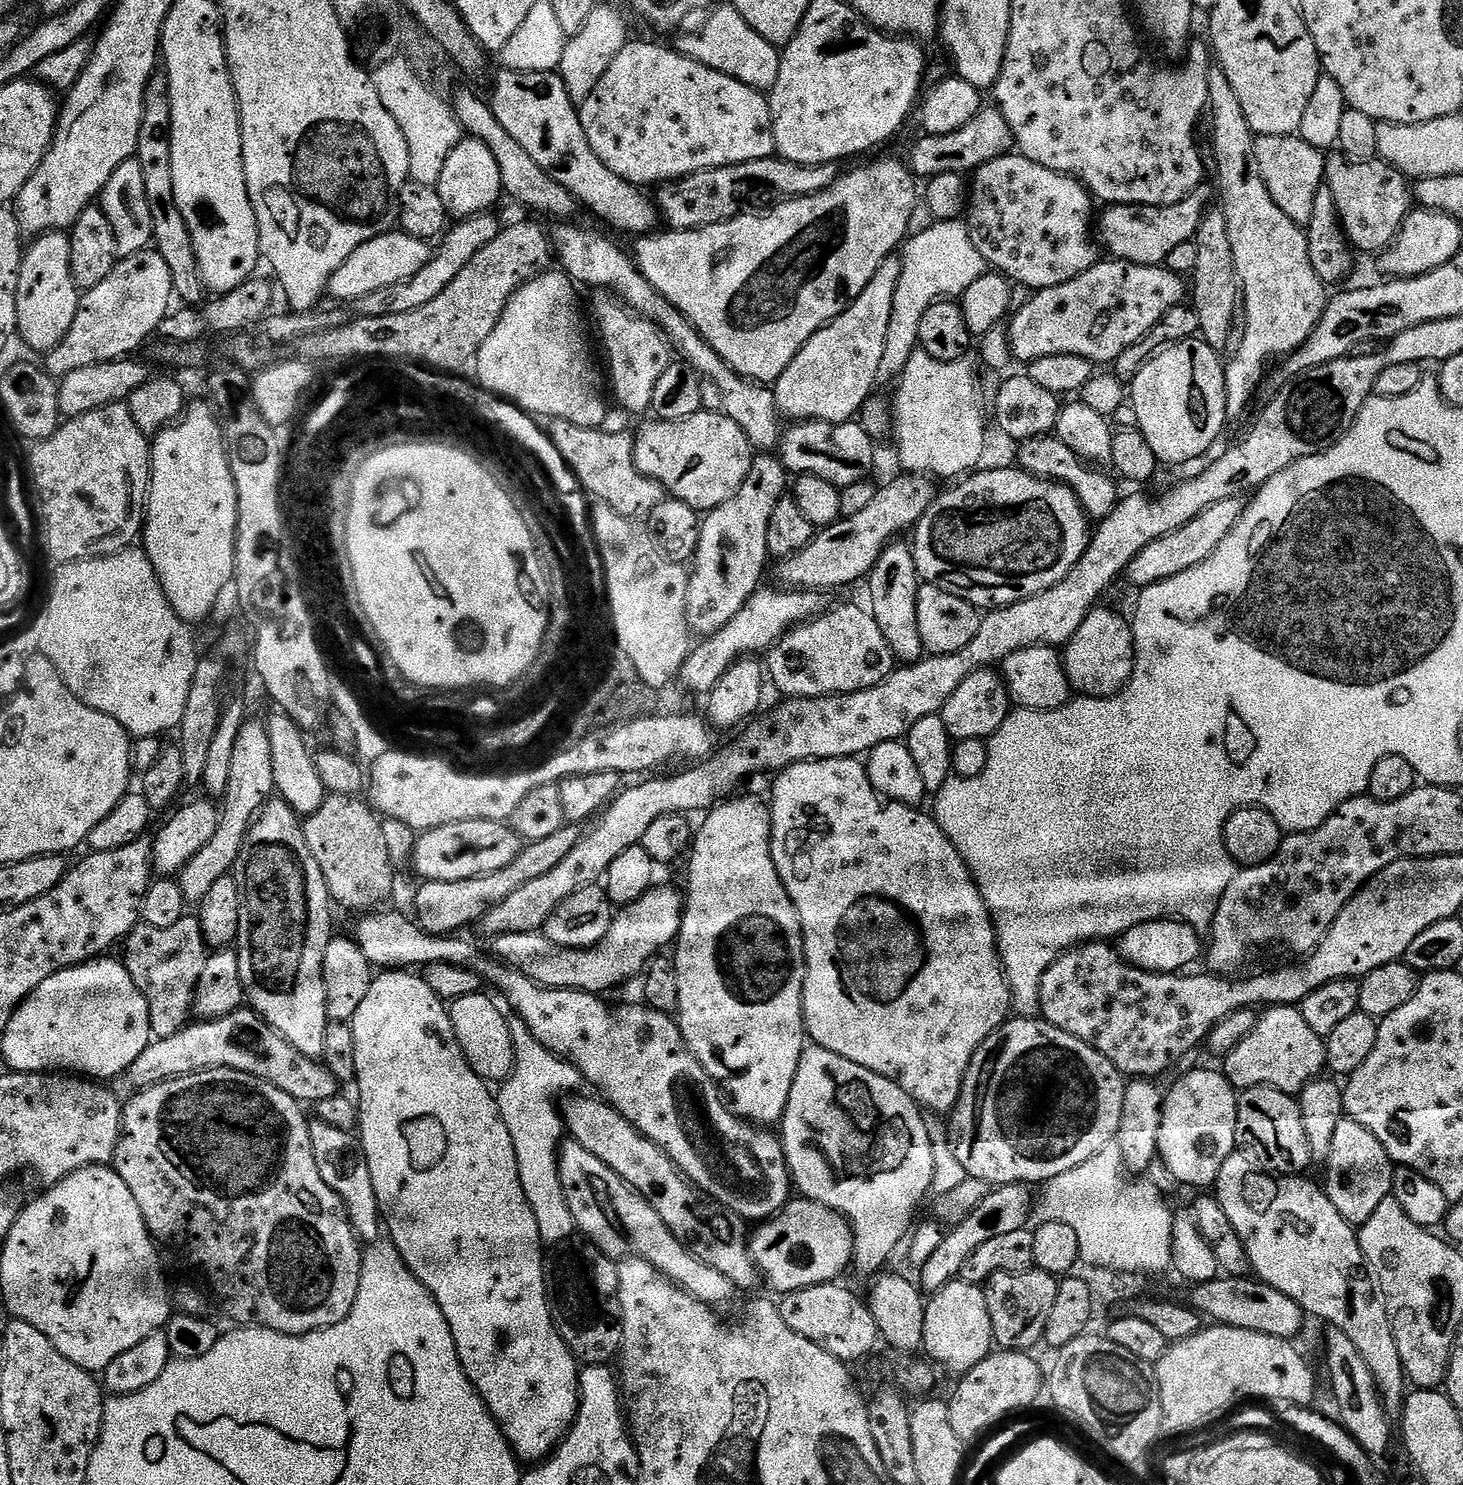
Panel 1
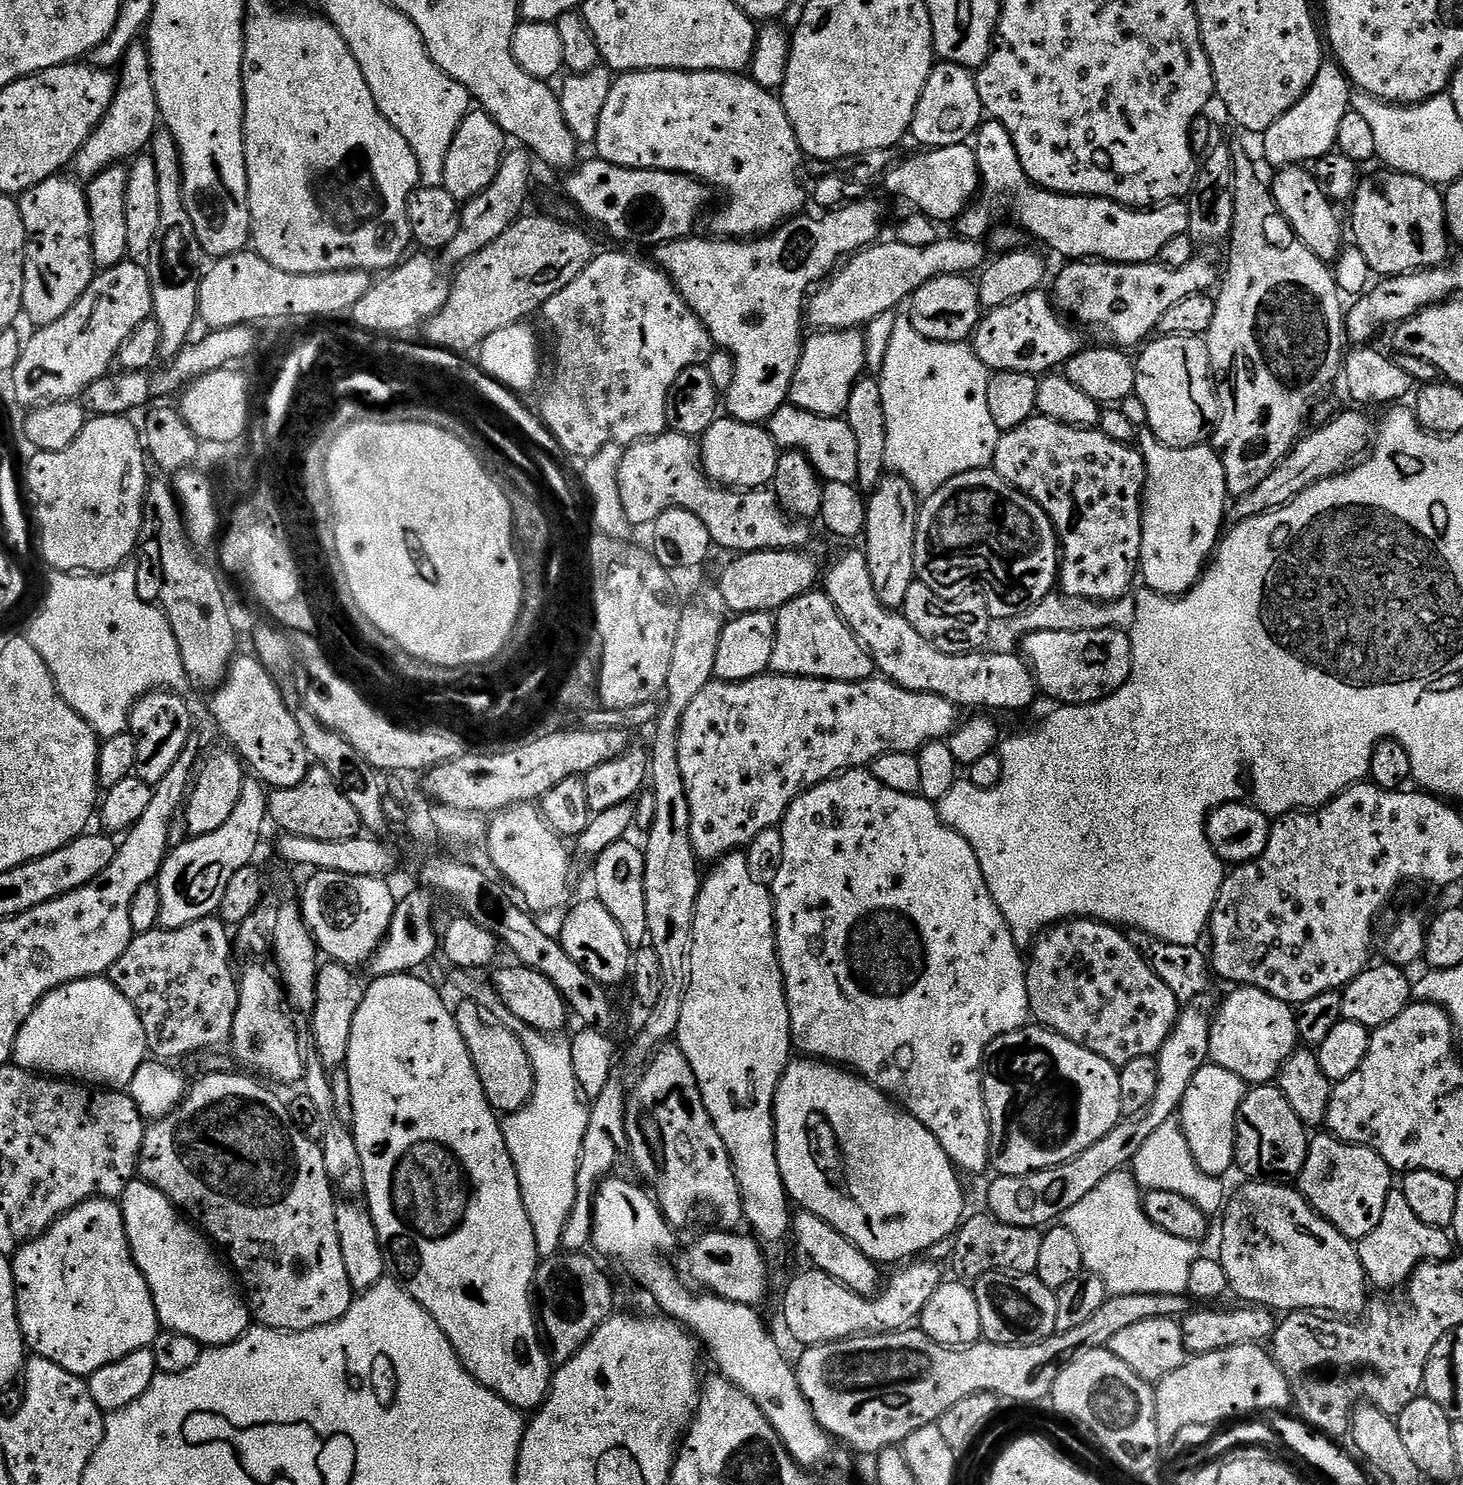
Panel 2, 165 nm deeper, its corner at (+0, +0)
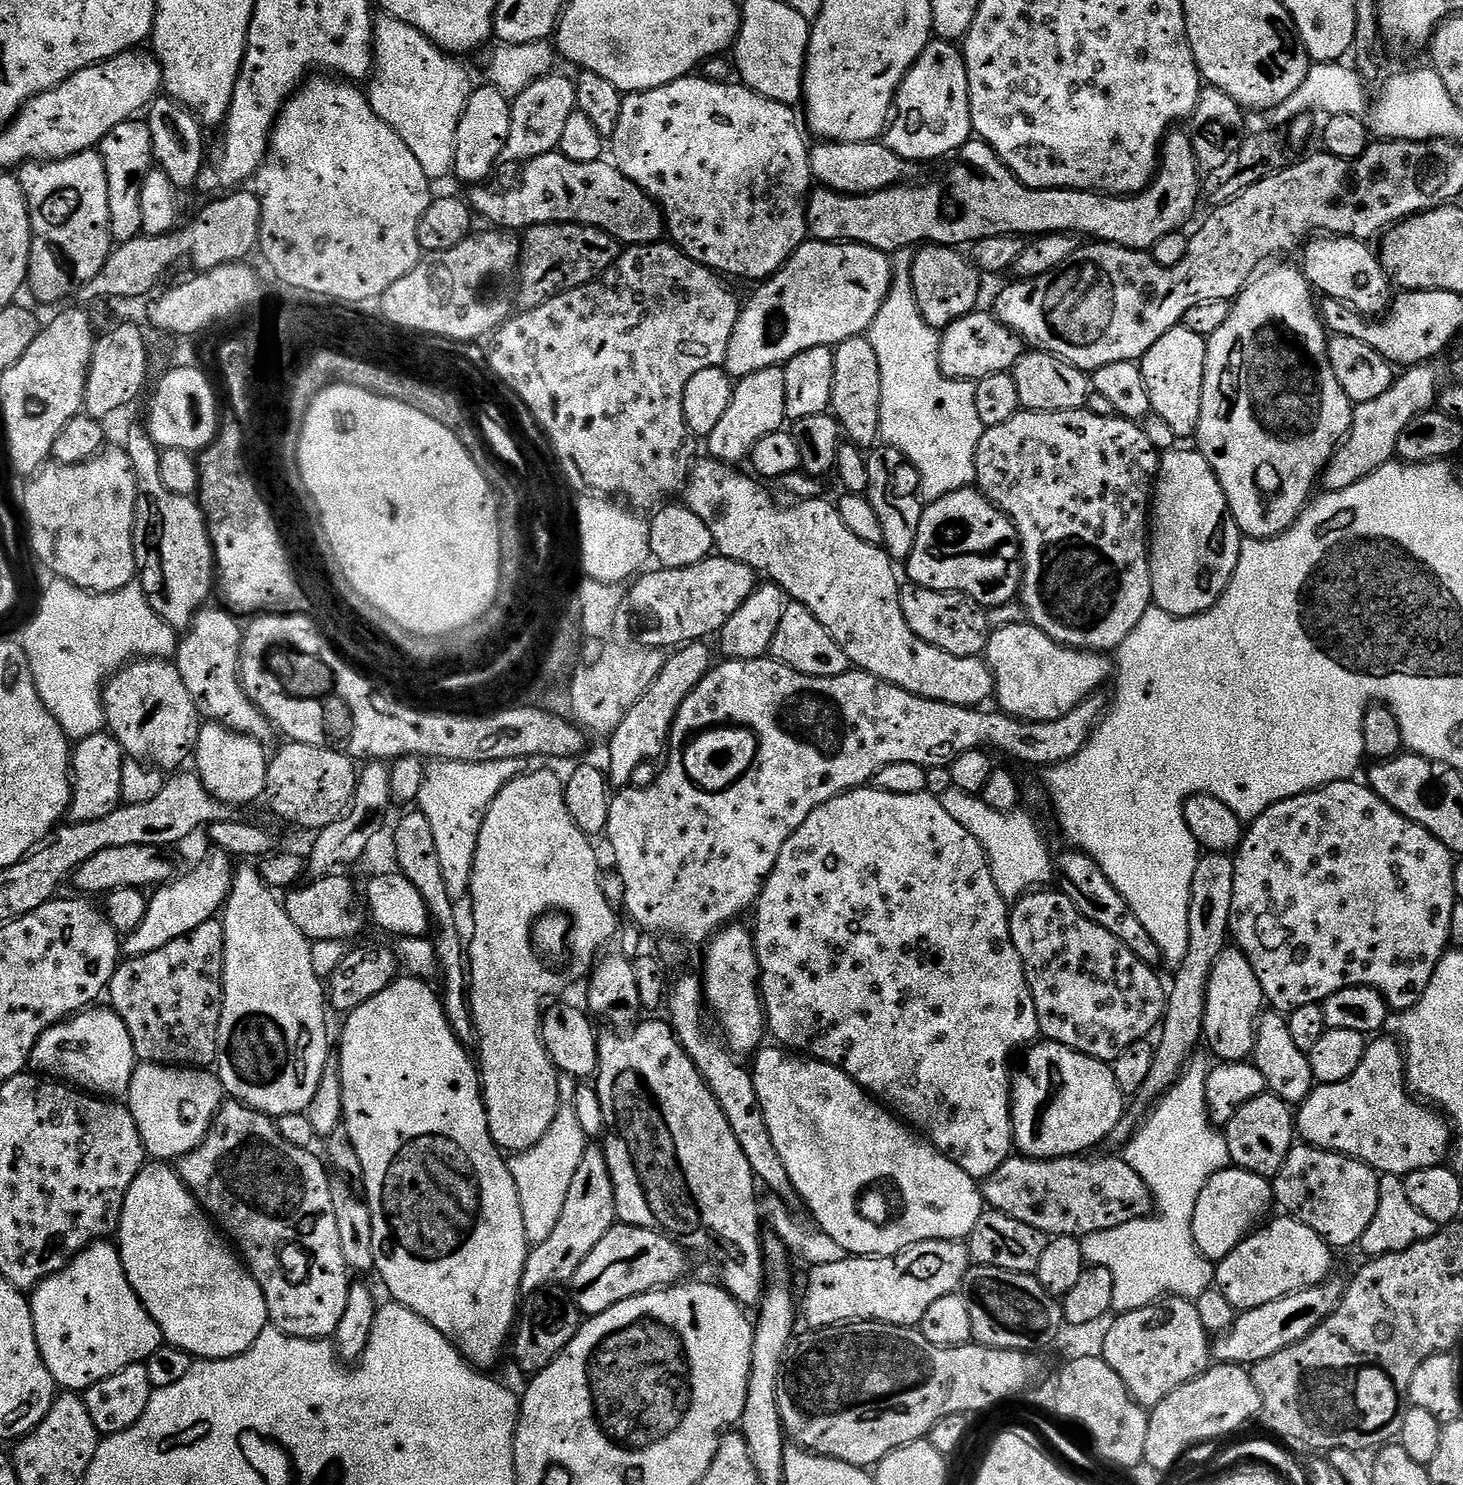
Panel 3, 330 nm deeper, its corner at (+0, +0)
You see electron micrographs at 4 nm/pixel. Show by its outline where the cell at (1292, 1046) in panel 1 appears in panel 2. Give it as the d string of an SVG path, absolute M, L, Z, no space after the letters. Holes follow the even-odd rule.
M1236 986L1211 1021L1209 1061L1230 1074L1238 1074L1248 1086L1268 1086L1279 1077L1280 1067L1300 1044L1293 1005L1257 988Z

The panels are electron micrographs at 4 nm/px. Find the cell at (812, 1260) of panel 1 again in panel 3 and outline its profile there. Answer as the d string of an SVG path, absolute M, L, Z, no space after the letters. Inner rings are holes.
M618 1222L606 1238L586 1254L586 1262L574 1270L570 1295L585 1317L597 1316L610 1310L610 1306L618 1306L618 1302L626 1302L626 1298L681 1283L687 1277L684 1275L688 1272L688 1259L689 1253L670 1238L654 1230Z

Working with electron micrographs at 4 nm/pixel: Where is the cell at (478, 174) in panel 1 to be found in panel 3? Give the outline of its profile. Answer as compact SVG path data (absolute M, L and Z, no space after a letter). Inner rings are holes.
M477 87L473 91L472 97L468 99L468 105L458 122L458 130L456 131L454 176L457 176L462 183L468 184L467 186L480 186L487 181L484 179L495 170L496 163L501 163L504 147L506 146L506 138L510 138L510 114L512 113L512 106L509 97L502 95L494 87L483 87Z

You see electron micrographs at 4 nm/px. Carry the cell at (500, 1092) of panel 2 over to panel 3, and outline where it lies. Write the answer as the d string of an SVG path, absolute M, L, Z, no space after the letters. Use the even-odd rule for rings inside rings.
M532 772L529 776L520 776L517 780L509 779L504 788L494 798L494 802L488 808L486 818L482 822L482 830L478 834L478 846L474 854L474 866L472 867L472 887L470 889L470 901L472 900L472 940L467 941L466 956L470 961L470 1003L472 1006L472 1024L476 1027L475 1043L480 1044L480 1056L478 1055L478 1071L480 1073L480 1086L484 1094L484 1109L486 1118L490 1126L492 1141L495 1142L505 1153L515 1154L524 1152L532 1144L536 1144L550 1130L552 1119L556 1117L556 1112L560 1108L560 1090L562 1087L561 1077L556 1068L552 1065L552 1060L548 1056L548 1051L544 1049L544 1040L540 1037L540 1026L542 1023L542 1009L545 1007L544 999L552 996L555 992L565 991L569 987L566 976L552 974L546 968L543 960L539 960L540 942L536 938L538 926L546 918L560 918L564 927L562 936L572 936L576 940L574 950L570 952L570 964L574 964L581 969L584 964L585 952L596 952L612 935L616 932L616 912L608 905L608 896L604 893L604 888L600 885L600 860L596 857L596 852L592 849L593 841L585 832L570 818L566 810L566 798L564 797L564 780L556 777L552 772Z

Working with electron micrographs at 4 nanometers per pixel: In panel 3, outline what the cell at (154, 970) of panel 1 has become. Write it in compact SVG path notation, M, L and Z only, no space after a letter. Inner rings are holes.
M213 918L190 930L174 942L166 942L162 950L133 956L116 965L106 993L113 1012L126 1022L130 1042L134 1042L137 1061L145 1064L170 1064L186 1068L207 1069L216 1063L218 1026L224 1001L224 926Z

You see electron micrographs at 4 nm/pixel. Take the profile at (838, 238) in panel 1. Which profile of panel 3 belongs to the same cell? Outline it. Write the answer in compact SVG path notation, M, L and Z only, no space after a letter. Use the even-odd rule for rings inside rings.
M783 367L767 368L758 374L750 374L746 378L735 381L730 406L726 406L726 414L722 414L722 422L710 430L706 438L707 455L723 464L739 465L739 460L747 461L751 457L756 443L770 434L781 431L785 427L786 417L786 378Z

